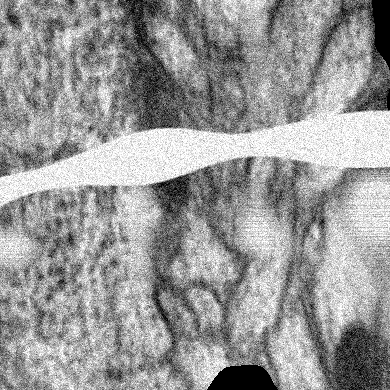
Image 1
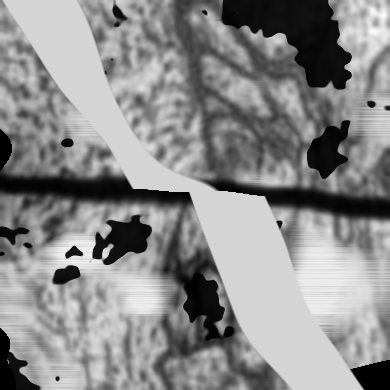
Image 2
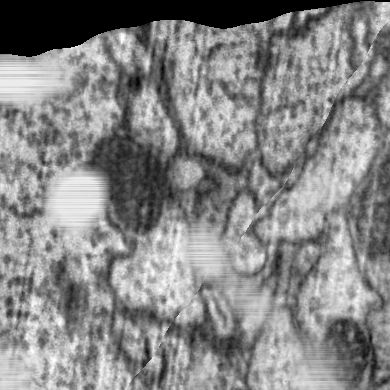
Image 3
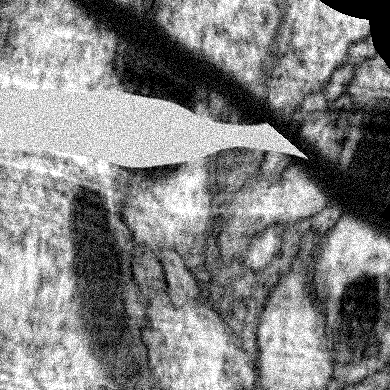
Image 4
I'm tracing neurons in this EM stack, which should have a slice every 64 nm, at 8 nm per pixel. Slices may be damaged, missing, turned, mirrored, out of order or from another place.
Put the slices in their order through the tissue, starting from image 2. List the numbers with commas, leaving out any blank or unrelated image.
2, 1, 3, 4

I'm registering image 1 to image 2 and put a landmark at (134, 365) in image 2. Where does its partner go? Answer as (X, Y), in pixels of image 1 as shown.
(139, 365)

